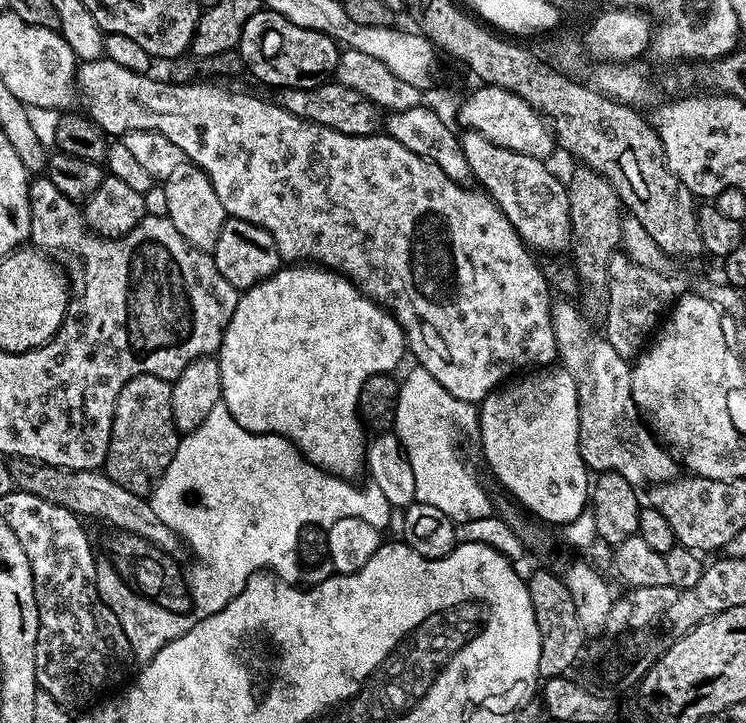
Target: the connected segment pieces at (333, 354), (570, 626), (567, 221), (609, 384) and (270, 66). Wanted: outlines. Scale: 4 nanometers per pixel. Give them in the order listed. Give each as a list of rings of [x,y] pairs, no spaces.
[[[284,266],[279,272],[268,276],[260,284],[247,289],[237,299],[236,309],[224,331],[220,343],[218,359],[222,370],[222,403],[230,410],[234,422],[251,432],[261,432],[263,436],[285,436],[295,448],[299,448],[304,457],[312,464],[316,464],[334,476],[356,478],[360,471],[366,468],[366,439],[364,440],[365,425],[358,411],[360,406],[360,391],[371,376],[383,376],[395,373],[400,359],[406,356],[406,341],[404,331],[400,329],[398,321],[392,317],[388,309],[383,308],[364,292],[361,292],[347,276],[333,272],[323,266]]]
[[[536,572],[532,577],[527,577],[526,583],[540,635],[540,675],[547,678],[571,673],[571,668],[575,666],[576,659],[584,648],[584,640],[586,641],[582,622],[578,622],[578,610],[574,610],[574,598],[570,598],[570,590],[566,590],[563,579],[557,573],[555,576],[552,572]]]
[[[465,131],[460,136],[460,145],[462,154],[466,154],[466,162],[470,162],[472,180],[491,196],[502,214],[506,214],[506,218],[529,249],[552,252],[548,254],[564,254],[569,251],[572,218],[568,190],[565,181],[560,181],[547,168],[544,160],[494,146],[490,138],[482,138],[482,134],[477,132]]]
[[[560,298],[552,306],[552,325],[556,339],[556,355],[559,363],[574,378],[578,385],[580,403],[580,453],[585,464],[593,473],[617,472],[635,486],[664,484],[677,479],[677,461],[671,452],[656,439],[640,411],[636,409],[632,393],[632,364],[614,351],[614,346],[603,335],[592,336],[593,325],[584,317],[583,312],[571,299]]]
[[[261,10],[246,22],[238,51],[244,67],[256,80],[269,84],[275,90],[285,88],[319,88],[336,76],[340,61],[341,45],[318,30],[294,26],[282,14]]]

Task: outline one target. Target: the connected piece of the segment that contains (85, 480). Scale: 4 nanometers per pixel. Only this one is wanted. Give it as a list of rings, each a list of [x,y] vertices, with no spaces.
[[[19,458],[13,459],[10,467],[17,489],[33,492],[43,500],[61,504],[81,518],[97,516],[100,520],[109,520],[114,526],[113,529],[146,538],[171,556],[181,555],[181,538],[154,514],[149,501],[138,494],[130,494],[130,490],[122,490],[122,486],[118,486],[118,482],[111,480],[103,471],[71,472],[69,468],[51,468],[49,464],[38,464],[35,460]]]

